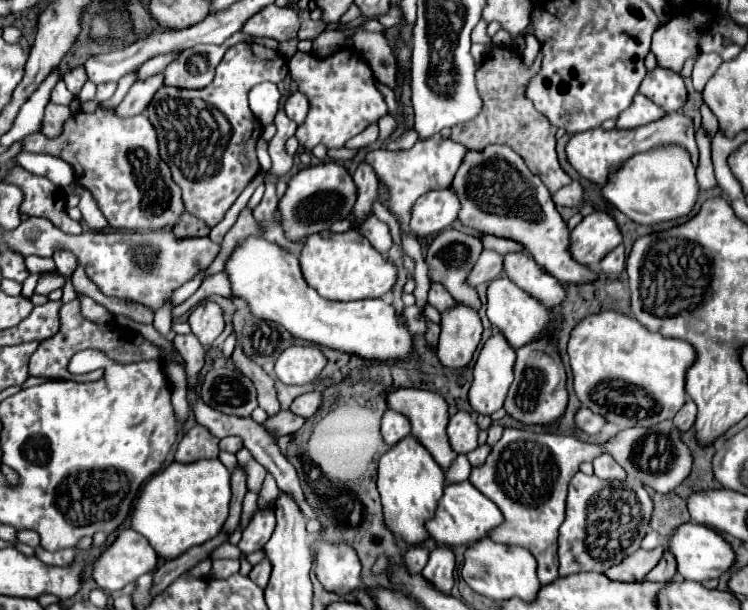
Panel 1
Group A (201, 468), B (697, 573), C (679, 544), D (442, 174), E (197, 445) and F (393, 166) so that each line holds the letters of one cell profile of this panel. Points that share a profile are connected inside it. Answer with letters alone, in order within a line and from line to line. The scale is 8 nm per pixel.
A
B C
D F
E

